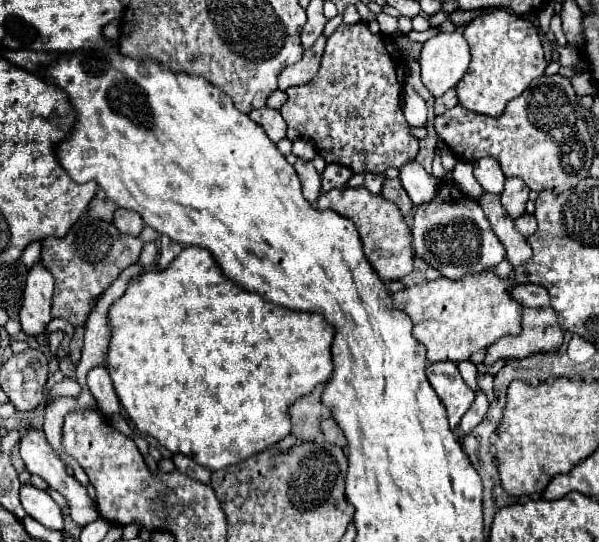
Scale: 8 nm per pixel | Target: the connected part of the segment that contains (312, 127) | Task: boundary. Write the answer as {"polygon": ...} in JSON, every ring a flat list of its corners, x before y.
{"polygon":[[364,21,346,25,342,23,326,41,322,65,318,75,306,85,286,91,288,103,280,109,288,123,288,139,310,139,326,159,326,163,340,163,354,173,384,173,388,167,402,167,418,155,418,139,412,137,410,127,402,115,402,87,404,87,404,57,390,35,370,33]]}

